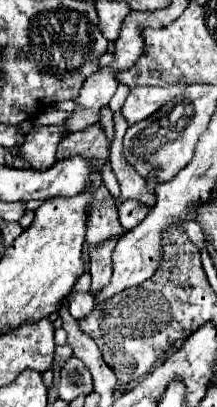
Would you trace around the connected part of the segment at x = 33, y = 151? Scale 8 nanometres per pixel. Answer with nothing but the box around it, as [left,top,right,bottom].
[18,126,62,170]

